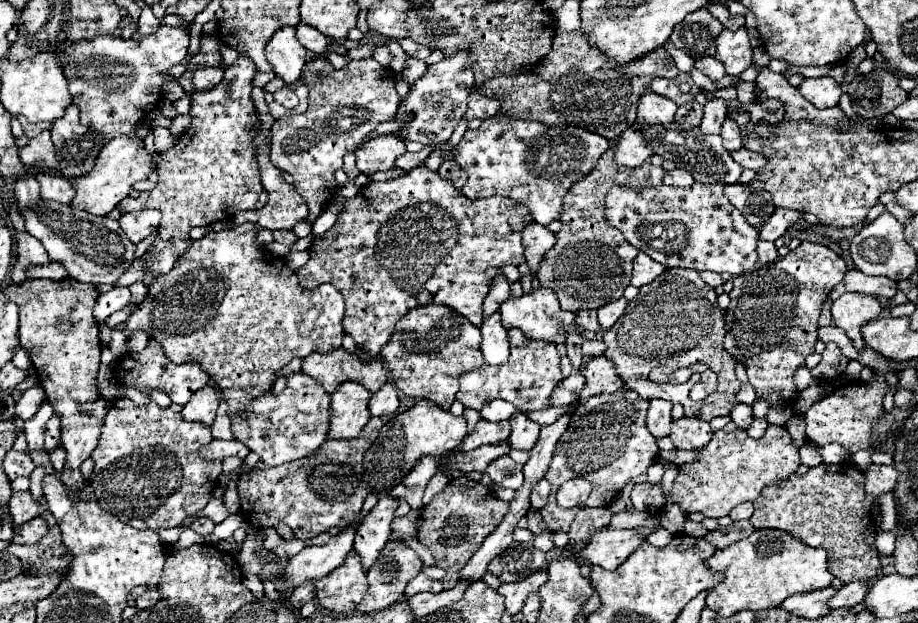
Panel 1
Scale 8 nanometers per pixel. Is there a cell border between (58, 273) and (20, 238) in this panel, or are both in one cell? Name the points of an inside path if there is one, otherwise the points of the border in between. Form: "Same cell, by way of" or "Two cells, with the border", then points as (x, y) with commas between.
Two cells, with the border (29, 279), (28, 270), (30, 268), (49, 266), (50, 262)

